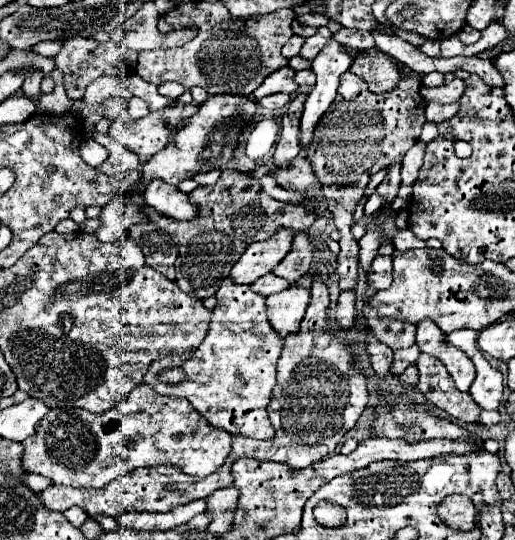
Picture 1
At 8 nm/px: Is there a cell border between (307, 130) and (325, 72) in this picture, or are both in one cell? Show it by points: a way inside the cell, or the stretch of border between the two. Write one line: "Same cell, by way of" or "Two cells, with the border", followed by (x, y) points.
Same cell, by way of (310, 115)

